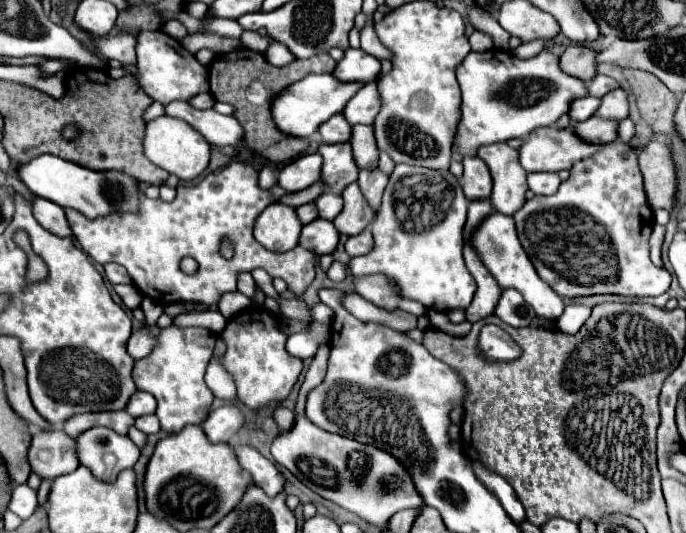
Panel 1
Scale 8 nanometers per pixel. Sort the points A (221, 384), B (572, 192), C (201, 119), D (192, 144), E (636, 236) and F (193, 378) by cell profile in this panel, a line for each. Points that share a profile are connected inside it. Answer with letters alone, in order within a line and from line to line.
A
B E
C
D
F

